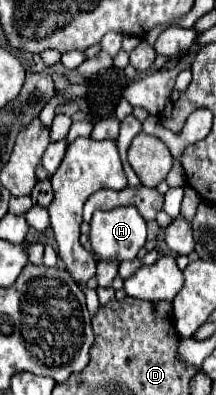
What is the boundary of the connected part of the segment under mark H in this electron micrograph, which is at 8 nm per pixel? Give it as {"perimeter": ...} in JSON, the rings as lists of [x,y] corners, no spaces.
{"perimeter":[[[134,206],[96,210],[90,220],[90,244],[98,258],[134,260],[146,242],[146,222]]]}

